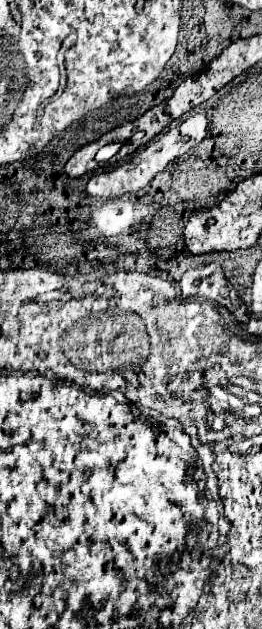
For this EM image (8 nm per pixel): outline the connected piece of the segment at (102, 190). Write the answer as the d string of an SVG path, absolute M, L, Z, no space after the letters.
M200 111L200 113L196 113L196 115L192 115L192 117L184 119L184 121L180 121L178 125L172 125L158 141L152 141L138 155L134 155L128 163L116 167L110 173L98 173L98 175L94 175L88 181L88 185L86 185L86 195L100 197L100 199L112 199L112 197L120 197L124 193L136 193L136 191L140 191L142 187L146 187L154 179L156 173L164 171L164 167L170 161L182 157L190 147L198 145L206 137L206 131L208 131L208 119L206 119L204 111Z

